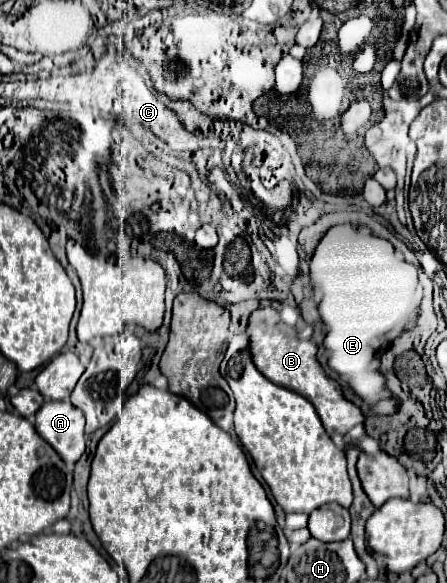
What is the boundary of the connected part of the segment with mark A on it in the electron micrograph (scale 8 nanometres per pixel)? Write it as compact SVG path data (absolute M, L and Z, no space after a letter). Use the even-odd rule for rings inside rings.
M70 396L67 400L50 400L44 399L41 410L35 414L35 430L41 434L41 438L45 438L67 464L75 464L81 454L85 452L85 416L81 414L81 410L77 410L71 404Z

